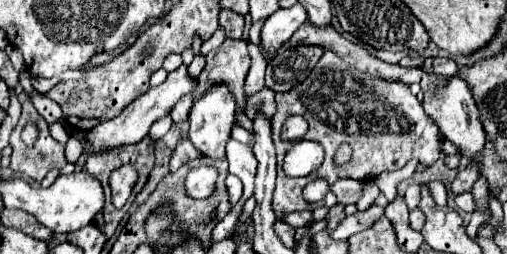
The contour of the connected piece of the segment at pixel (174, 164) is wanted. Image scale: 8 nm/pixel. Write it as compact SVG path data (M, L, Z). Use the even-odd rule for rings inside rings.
M182 136L172 152L172 158L170 158L170 172L176 172L182 164L190 162L190 160L196 160L200 156L200 152L192 146L190 138L188 136Z

